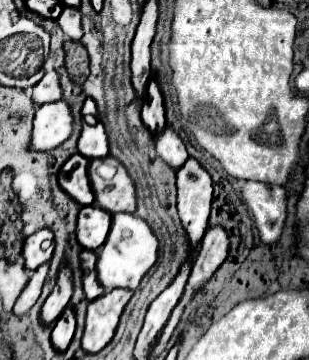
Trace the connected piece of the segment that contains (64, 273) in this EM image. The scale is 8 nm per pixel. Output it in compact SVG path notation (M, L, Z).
M59 267L59 279L51 291L51 295L47 297L43 309L41 309L41 319L43 323L53 323L55 319L59 319L61 311L67 307L69 299L73 295L73 279L71 279L71 271L67 271L67 267Z

